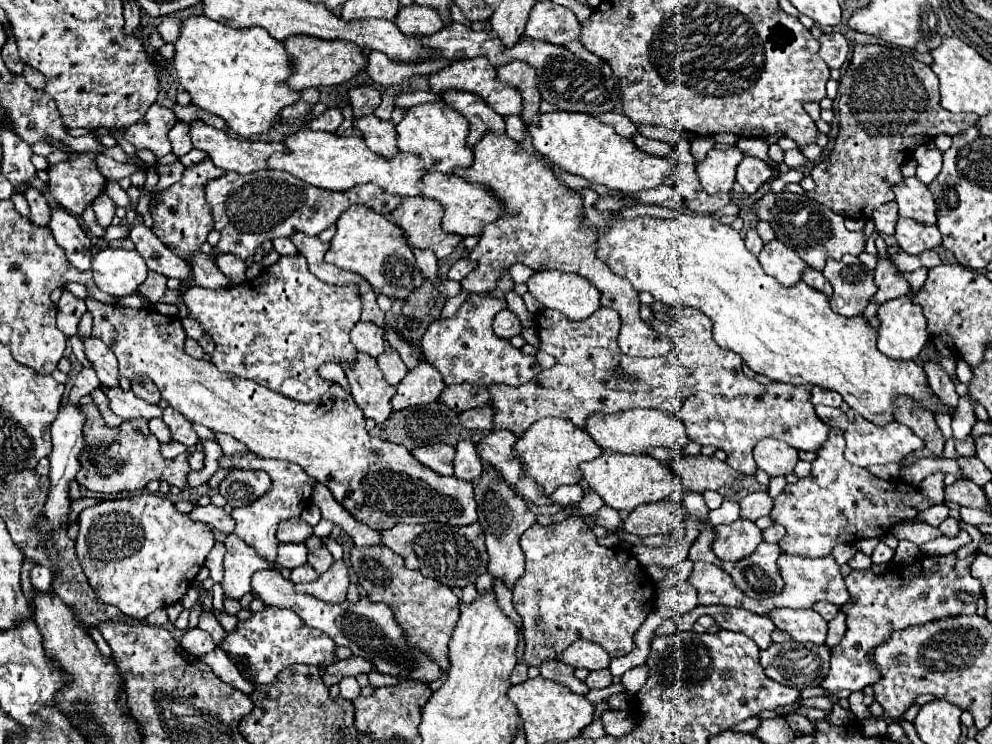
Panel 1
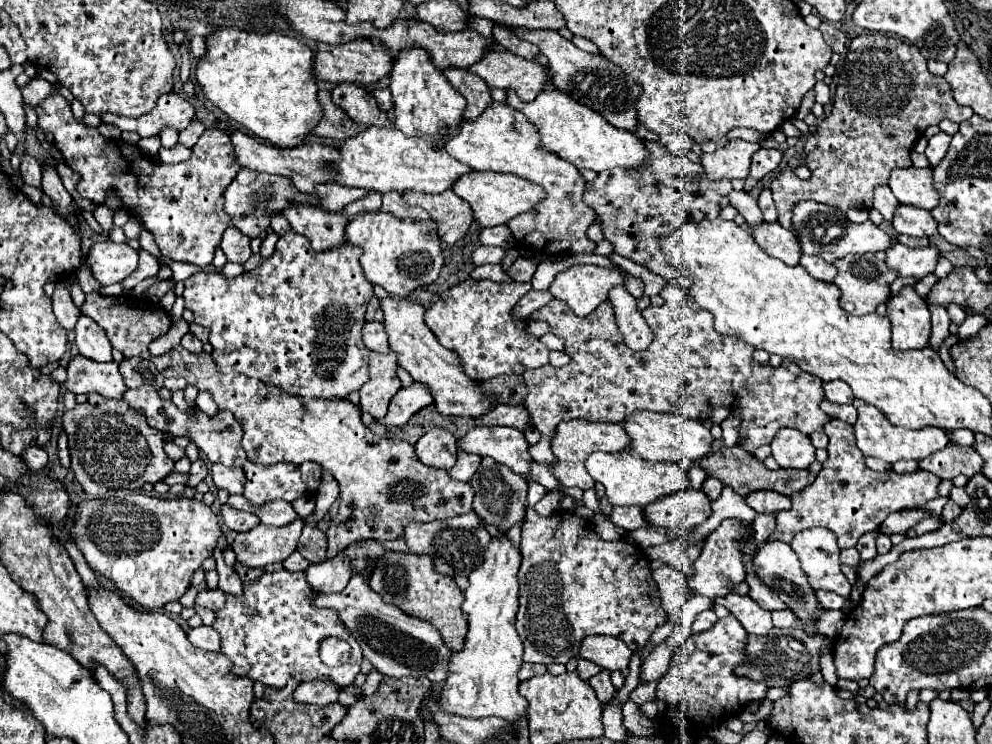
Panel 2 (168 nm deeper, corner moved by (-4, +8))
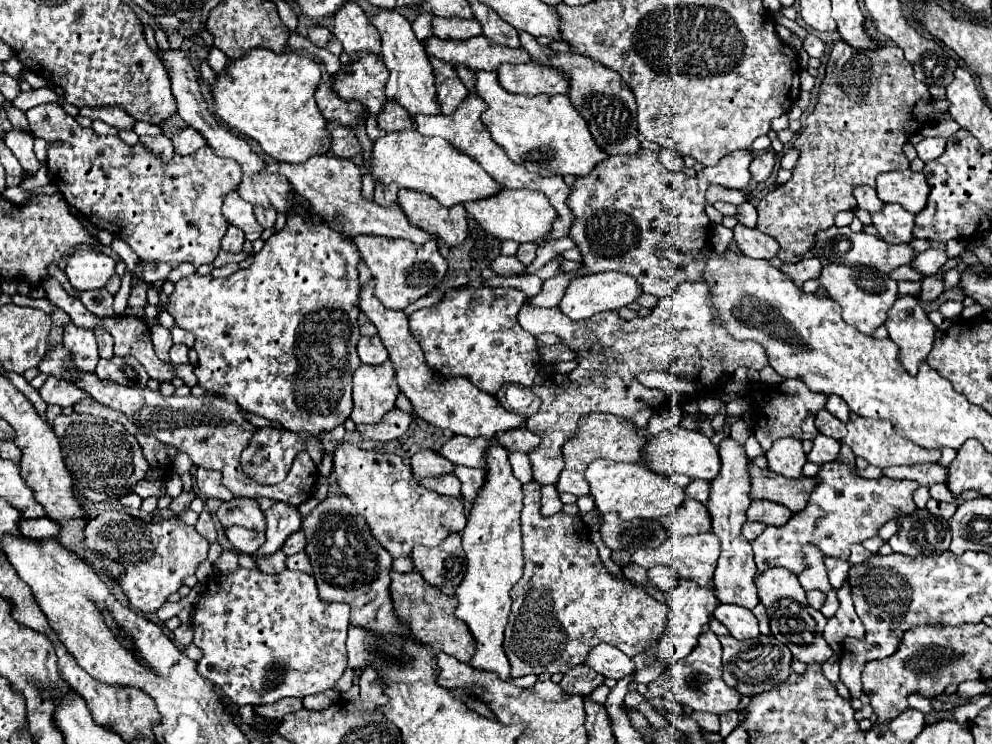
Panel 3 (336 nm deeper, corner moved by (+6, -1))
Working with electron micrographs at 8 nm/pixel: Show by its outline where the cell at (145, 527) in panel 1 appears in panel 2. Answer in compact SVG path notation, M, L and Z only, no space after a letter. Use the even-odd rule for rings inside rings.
M137 491L113 493L111 497L97 497L79 503L75 525L71 529L71 537L85 555L89 567L97 575L109 579L123 597L145 611L159 611L165 603L177 601L187 591L193 573L207 557L213 555L221 535L223 531L219 527L217 515L203 501L187 497L157 499Z

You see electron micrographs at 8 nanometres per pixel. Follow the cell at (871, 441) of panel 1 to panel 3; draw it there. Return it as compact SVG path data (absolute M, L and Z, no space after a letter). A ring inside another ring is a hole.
M857 418L855 422L847 422L847 430L849 430L849 434L843 438L843 444L847 444L855 456L865 458L869 464L879 466L879 468L889 468L895 464L911 466L911 464L923 464L923 462L935 464L941 458L941 450L927 450L927 448L921 448L921 446L909 442L907 438L899 436L893 430L891 422L885 422L885 420Z

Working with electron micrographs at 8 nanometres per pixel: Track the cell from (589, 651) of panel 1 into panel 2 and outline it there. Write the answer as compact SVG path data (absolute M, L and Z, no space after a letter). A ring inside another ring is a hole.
M591 635L585 637L579 649L579 657L593 661L601 669L625 669L631 659L631 649L619 641L617 637L607 637L607 635Z

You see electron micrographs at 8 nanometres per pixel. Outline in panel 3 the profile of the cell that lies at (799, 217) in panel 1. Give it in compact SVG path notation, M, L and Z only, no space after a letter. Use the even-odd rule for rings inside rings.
M847 226L845 228L829 228L823 230L821 234L817 234L817 242L813 246L813 256L819 258L823 264L867 264L867 266L875 266L877 270L889 274L891 270L899 268L901 264L911 264L911 260L915 258L915 252L909 244L887 244L885 240L881 240L879 236L871 236L867 232L851 232Z

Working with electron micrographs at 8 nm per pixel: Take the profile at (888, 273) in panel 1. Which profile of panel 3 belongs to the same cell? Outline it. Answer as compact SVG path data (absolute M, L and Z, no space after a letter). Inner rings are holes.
M929 248L921 254L915 256L915 260L911 262L911 266L915 270L919 270L923 276L933 276L939 272L939 268L943 268L951 258L947 256L947 252L943 250L935 250L935 248Z

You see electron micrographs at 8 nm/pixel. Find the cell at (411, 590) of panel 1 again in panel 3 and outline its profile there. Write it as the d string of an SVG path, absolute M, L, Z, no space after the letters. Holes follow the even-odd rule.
M391 572L391 596L393 596L393 606L397 614L411 626L411 634L421 640L423 644L431 646L437 652L445 652L461 662L469 662L475 650L473 636L469 634L469 628L465 622L457 620L453 616L453 610L457 606L457 598L445 596L439 592L439 588L427 584L419 572L409 572L409 574L399 574Z

